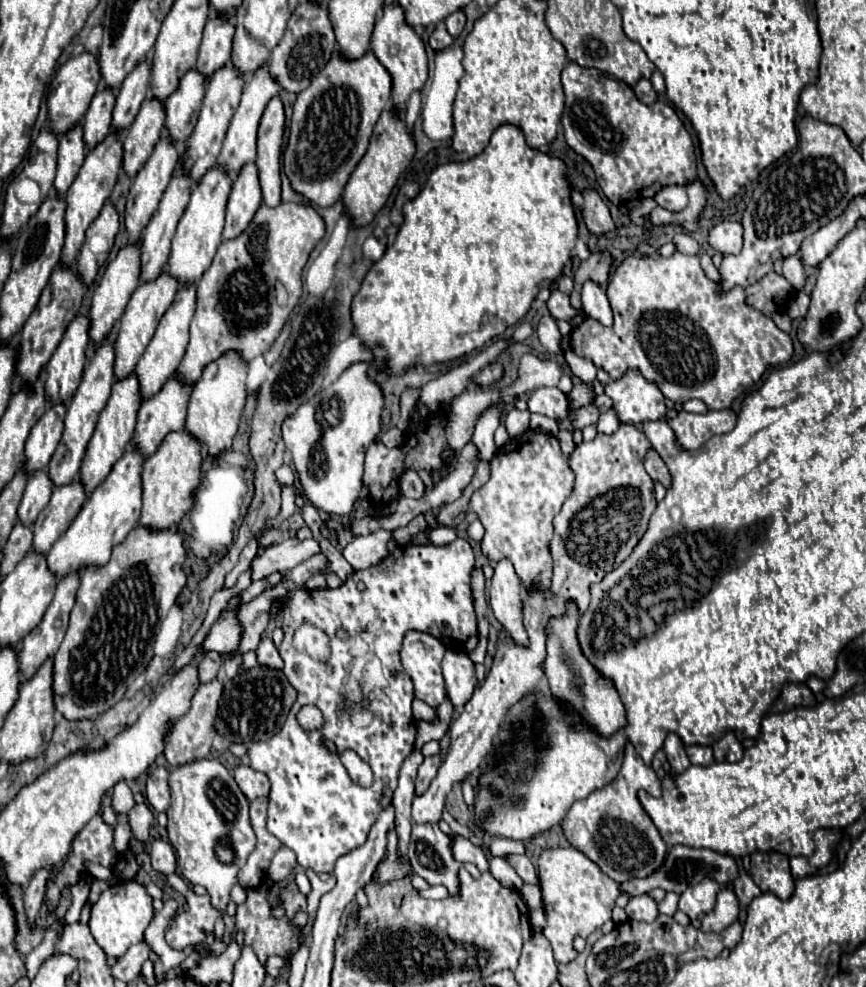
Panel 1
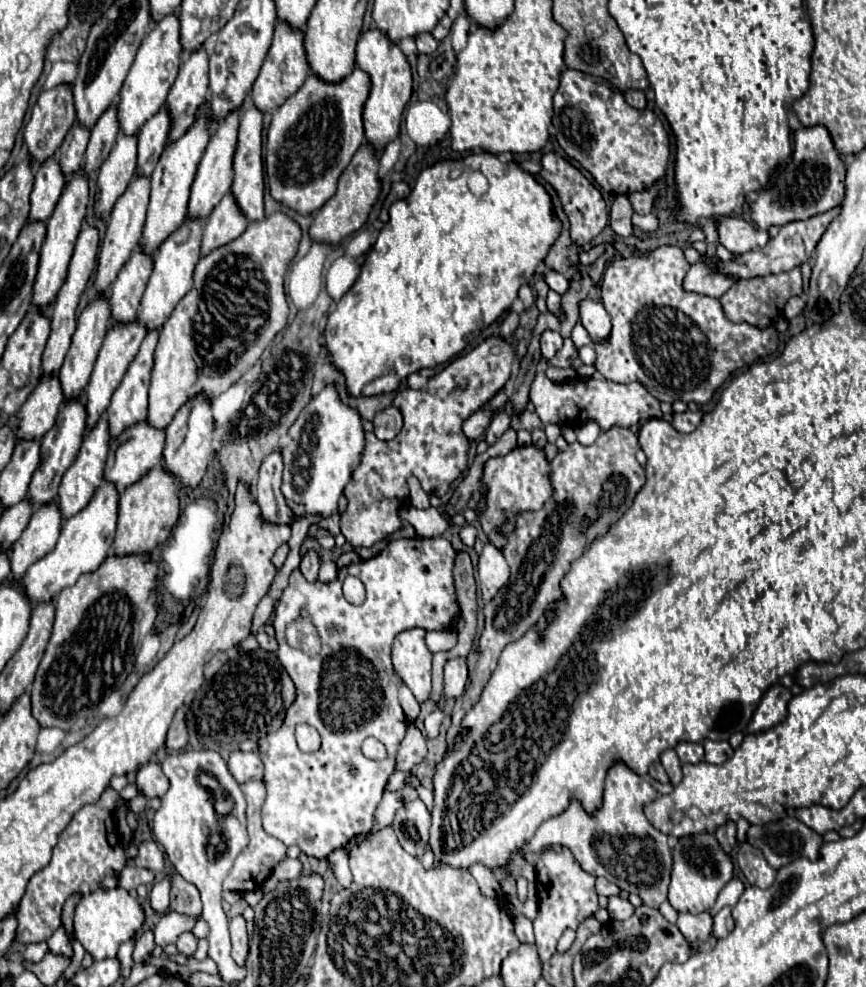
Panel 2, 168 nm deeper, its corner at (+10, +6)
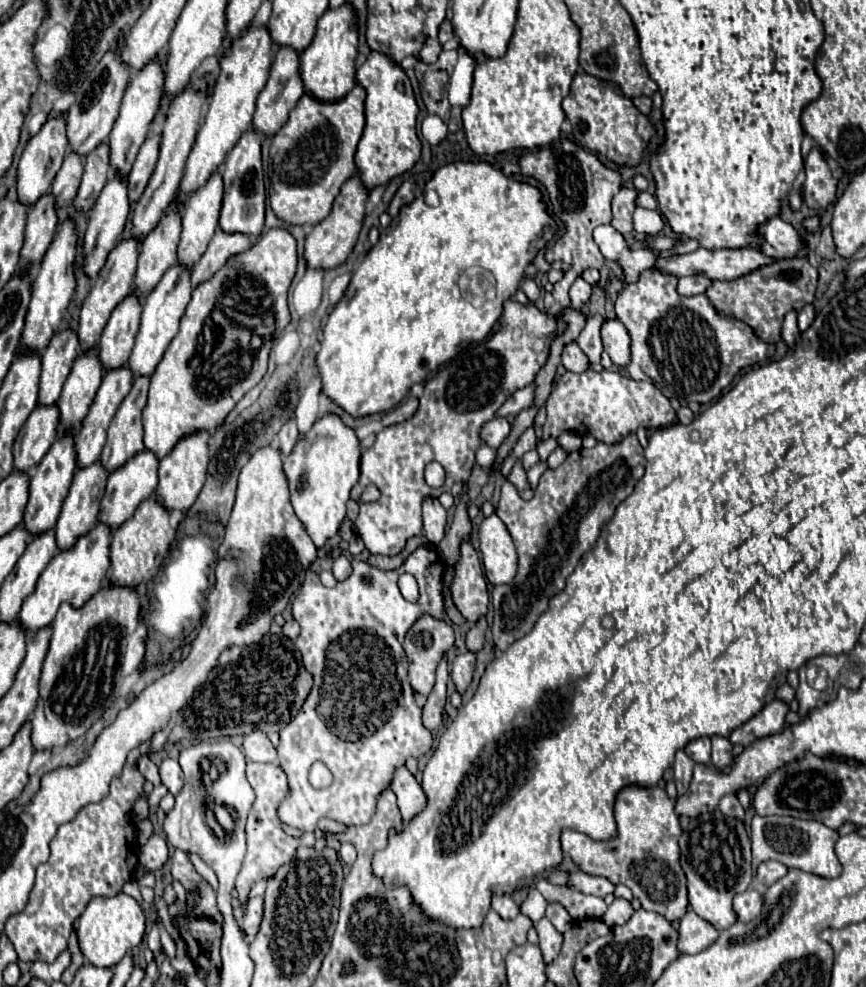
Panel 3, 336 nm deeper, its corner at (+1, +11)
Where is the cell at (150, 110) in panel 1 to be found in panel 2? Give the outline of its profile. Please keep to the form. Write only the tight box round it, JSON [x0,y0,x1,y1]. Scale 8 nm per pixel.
[95,135,137,217]

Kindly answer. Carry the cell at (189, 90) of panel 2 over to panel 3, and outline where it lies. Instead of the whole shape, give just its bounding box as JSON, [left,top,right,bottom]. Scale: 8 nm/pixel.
[130,78,206,242]

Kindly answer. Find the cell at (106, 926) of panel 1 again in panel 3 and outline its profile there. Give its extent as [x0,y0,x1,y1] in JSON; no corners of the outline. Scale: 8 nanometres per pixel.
[76,894,146,968]

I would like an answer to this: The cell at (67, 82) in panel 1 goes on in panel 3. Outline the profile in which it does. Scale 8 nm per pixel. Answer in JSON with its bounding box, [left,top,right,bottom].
[16,118,66,208]

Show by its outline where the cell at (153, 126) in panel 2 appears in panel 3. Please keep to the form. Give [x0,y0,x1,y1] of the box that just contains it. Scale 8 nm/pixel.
[128,134,160,202]

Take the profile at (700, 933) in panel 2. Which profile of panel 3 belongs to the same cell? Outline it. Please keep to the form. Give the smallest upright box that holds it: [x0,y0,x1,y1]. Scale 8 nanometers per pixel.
[678,910,718,954]

